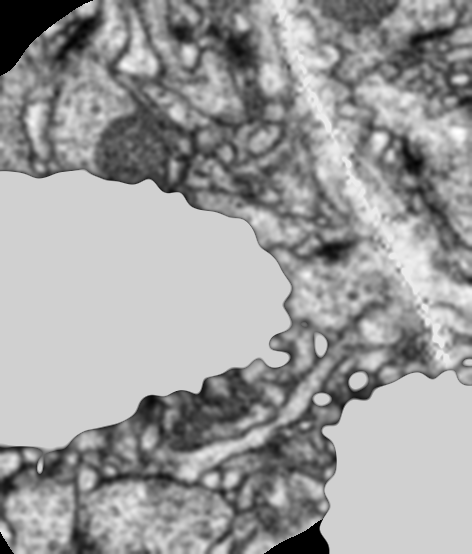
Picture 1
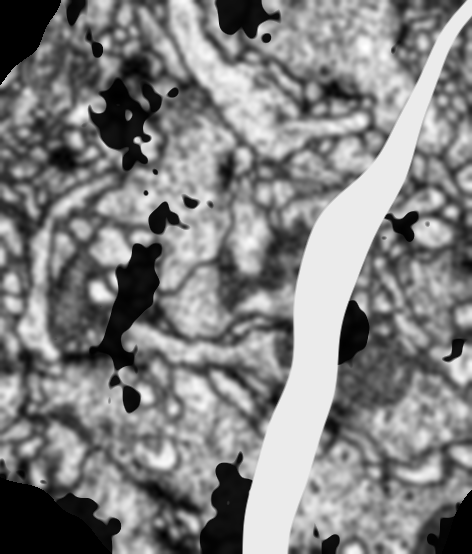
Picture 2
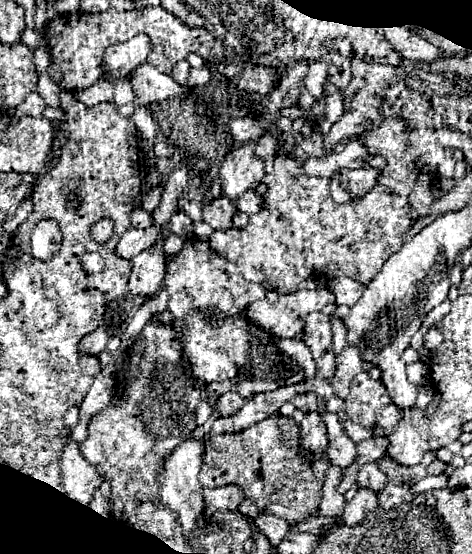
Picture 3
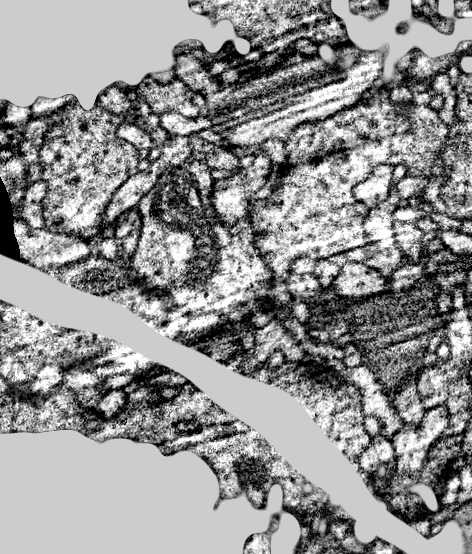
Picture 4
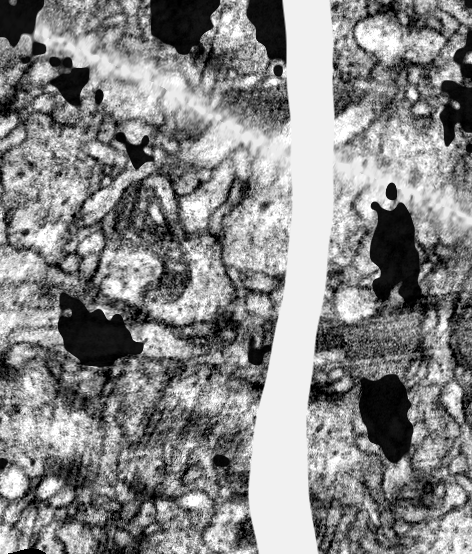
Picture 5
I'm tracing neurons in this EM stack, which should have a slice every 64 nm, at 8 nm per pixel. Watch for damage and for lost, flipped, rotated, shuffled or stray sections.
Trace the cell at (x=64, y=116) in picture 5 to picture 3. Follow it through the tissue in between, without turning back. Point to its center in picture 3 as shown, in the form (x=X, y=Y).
(x=206, y=292)

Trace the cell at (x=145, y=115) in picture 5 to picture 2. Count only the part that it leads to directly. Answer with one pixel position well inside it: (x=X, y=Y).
(x=347, y=158)

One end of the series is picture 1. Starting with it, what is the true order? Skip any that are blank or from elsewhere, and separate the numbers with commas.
1, 2, 3, 4, 5

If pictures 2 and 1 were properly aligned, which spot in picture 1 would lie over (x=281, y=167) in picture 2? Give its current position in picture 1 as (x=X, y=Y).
(x=329, y=187)

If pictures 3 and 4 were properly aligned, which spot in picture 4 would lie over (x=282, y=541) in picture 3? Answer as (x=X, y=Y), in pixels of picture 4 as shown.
(x=18, y=119)

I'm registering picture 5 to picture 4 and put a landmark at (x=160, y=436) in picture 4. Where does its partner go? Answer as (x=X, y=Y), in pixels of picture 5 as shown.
(x=143, y=422)

